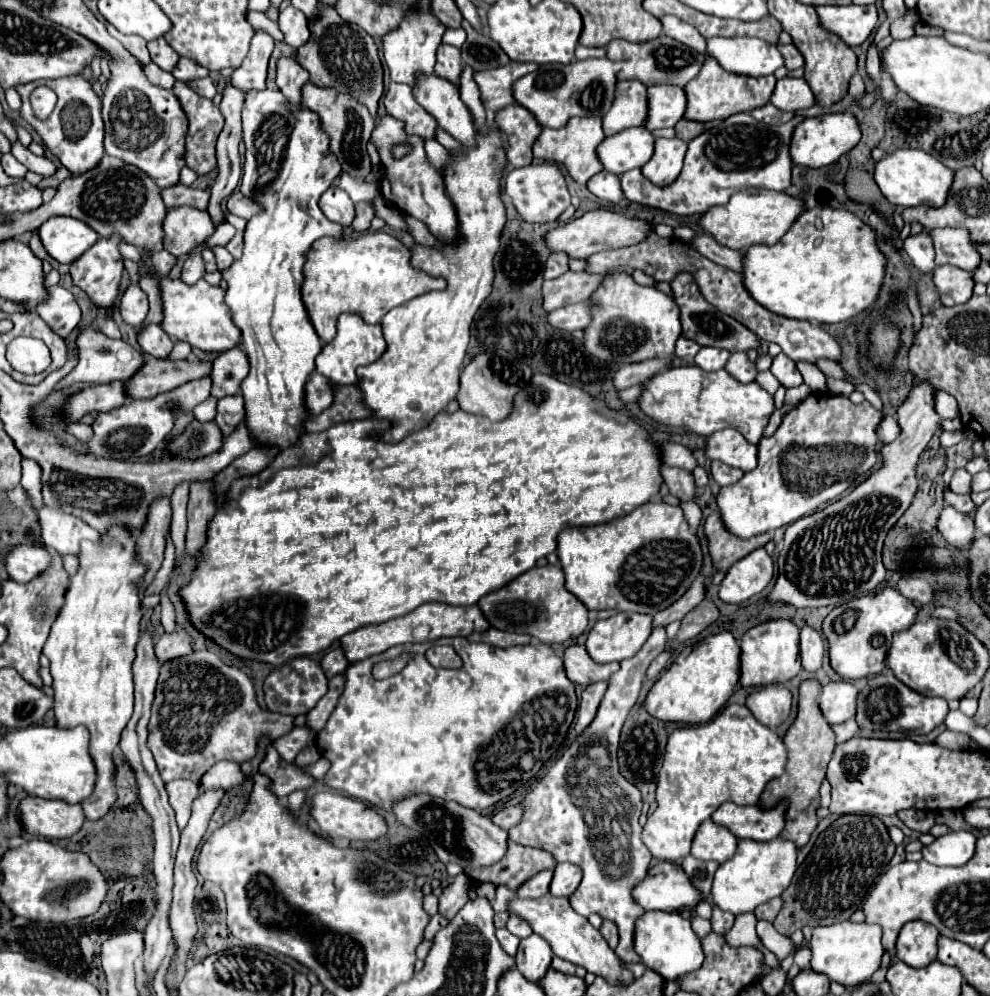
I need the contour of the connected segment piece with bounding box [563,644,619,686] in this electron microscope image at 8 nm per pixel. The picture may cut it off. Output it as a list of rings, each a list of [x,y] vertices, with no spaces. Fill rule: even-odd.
[[[573,644],[565,650],[563,654],[563,662],[565,662],[565,672],[567,678],[573,684],[591,684],[591,682],[599,682],[599,680],[607,680],[615,670],[619,670],[619,662],[609,662],[609,664],[597,664],[589,658],[585,646]]]

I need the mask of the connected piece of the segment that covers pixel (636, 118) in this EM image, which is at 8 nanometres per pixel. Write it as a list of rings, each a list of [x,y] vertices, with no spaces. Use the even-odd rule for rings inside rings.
[[[639,80],[617,82],[615,102],[603,118],[605,136],[613,136],[625,128],[643,126],[647,122],[647,86]]]

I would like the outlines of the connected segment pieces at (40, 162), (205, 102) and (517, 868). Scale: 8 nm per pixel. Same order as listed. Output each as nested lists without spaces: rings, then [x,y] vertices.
[[[19,140],[11,144],[11,154],[27,166],[27,170],[31,172],[37,172],[37,174],[43,174],[45,178],[51,176],[55,172],[55,164],[51,160],[47,160],[45,156],[35,156],[33,152],[29,152],[29,148],[25,148]]]
[[[175,82],[173,86],[173,94],[179,98],[187,118],[189,118],[189,132],[187,132],[187,154],[185,154],[185,162],[191,170],[195,170],[199,176],[207,176],[217,168],[217,160],[215,160],[215,142],[217,136],[223,128],[223,116],[219,112],[219,106],[213,104],[213,100],[199,96],[195,90],[189,88],[187,82]]]
[[[509,842],[509,850],[503,860],[481,870],[467,868],[465,874],[475,882],[493,882],[497,886],[507,884],[511,890],[517,890],[529,876],[553,866],[555,860],[549,852]]]

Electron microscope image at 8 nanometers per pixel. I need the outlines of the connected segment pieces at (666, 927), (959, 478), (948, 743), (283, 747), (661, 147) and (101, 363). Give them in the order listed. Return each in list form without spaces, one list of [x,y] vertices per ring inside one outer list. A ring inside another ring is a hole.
[[[645,912],[635,924],[635,952],[643,958],[647,968],[659,972],[667,980],[697,970],[705,958],[701,940],[693,932],[691,922],[677,912]]]
[[[955,470],[949,486],[953,492],[959,492],[959,494],[969,494],[969,484],[971,484],[971,474],[967,470]]]
[[[945,730],[943,734],[937,736],[935,740],[939,746],[943,748],[951,748],[951,750],[961,750],[961,748],[969,748],[971,744],[971,738],[967,734],[959,734],[959,732],[951,732],[951,730]]]
[[[303,726],[303,728],[293,728],[289,734],[277,738],[277,740],[273,742],[273,746],[275,746],[275,750],[279,752],[279,756],[281,756],[285,762],[293,762],[295,756],[297,756],[305,746],[309,746],[309,744],[313,742],[313,738],[315,738],[315,734],[311,734],[311,730]]]
[[[657,138],[653,158],[641,168],[643,176],[647,176],[657,186],[667,186],[675,182],[675,178],[683,168],[685,152],[687,152],[687,144],[683,140]]]
[[[87,326],[87,328],[79,330],[77,348],[81,348],[81,358],[79,358],[77,368],[69,374],[69,378],[77,378],[79,382],[87,382],[87,384],[105,384],[105,382],[113,382],[113,380],[127,380],[143,364],[143,354],[141,352],[137,352],[135,348],[131,348],[123,340],[107,338],[105,334],[101,334],[93,326]]]

